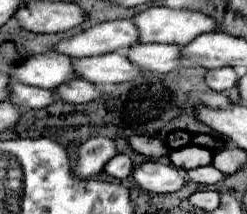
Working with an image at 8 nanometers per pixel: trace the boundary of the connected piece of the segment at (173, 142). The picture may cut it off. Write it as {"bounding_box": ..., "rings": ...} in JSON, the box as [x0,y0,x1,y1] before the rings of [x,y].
{"bounding_box":[167,131,191,149],"rings":[[[173,131],[167,135],[167,147],[169,149],[179,149],[191,143],[191,133],[187,131]]]}

